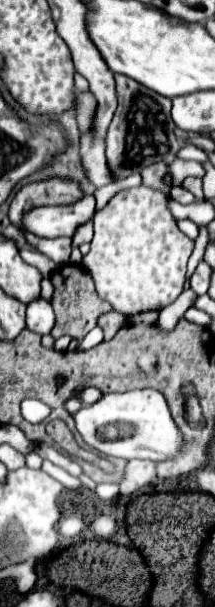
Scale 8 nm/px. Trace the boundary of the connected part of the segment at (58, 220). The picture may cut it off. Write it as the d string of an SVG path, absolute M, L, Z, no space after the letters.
M84 195L74 205L36 207L24 215L28 231L40 237L74 237L76 229L94 217L94 197Z

